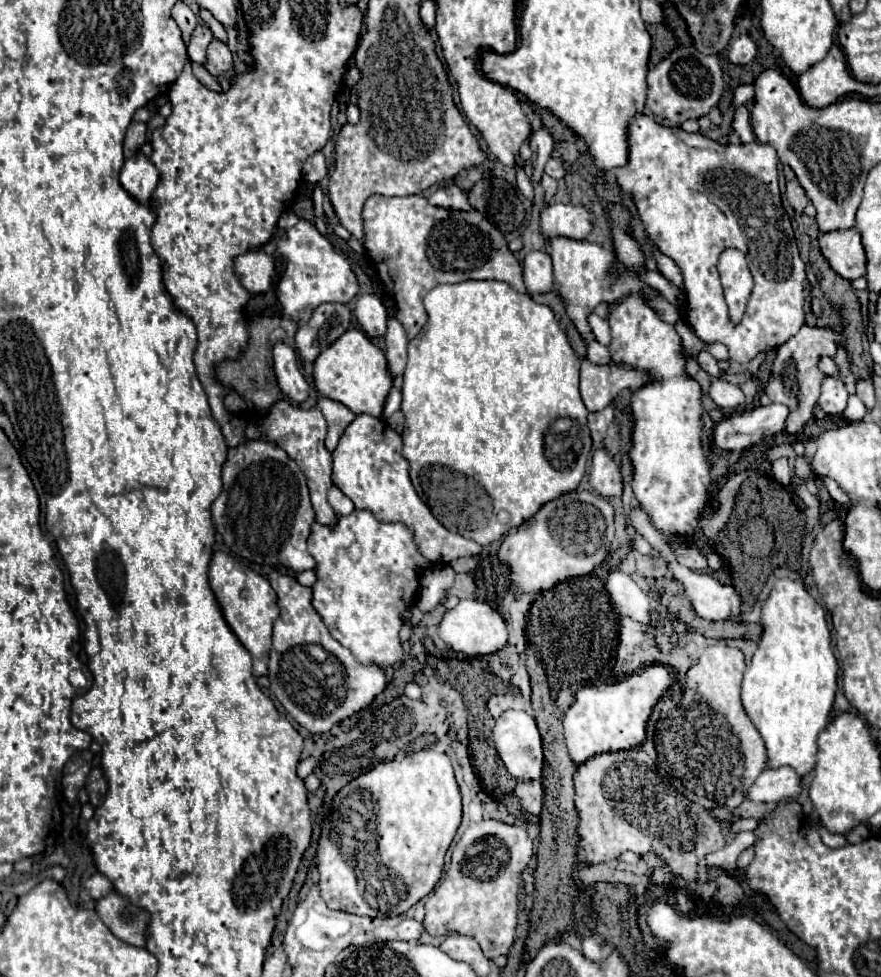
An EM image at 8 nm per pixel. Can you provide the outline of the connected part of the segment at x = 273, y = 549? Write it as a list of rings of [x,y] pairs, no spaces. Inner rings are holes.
[[[247,439],[237,447],[229,449],[229,459],[223,467],[223,491],[211,505],[213,525],[219,527],[223,543],[231,549],[231,553],[251,561],[251,563],[269,563],[269,565],[285,565],[297,573],[315,569],[317,561],[307,551],[307,539],[311,535],[311,525],[315,523],[315,511],[309,501],[309,489],[305,473],[299,465],[289,459],[289,455],[277,447],[273,441]]]

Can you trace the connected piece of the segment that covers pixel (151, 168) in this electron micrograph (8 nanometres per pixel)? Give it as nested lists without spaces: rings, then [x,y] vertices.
[[[135,155],[127,159],[121,169],[121,187],[141,205],[147,205],[153,189],[159,183],[159,171],[145,155]]]

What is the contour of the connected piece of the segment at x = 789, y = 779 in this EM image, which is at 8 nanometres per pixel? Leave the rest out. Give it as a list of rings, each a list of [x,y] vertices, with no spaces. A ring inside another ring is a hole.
[[[791,767],[765,769],[747,791],[747,799],[761,803],[781,803],[801,793],[801,779]]]

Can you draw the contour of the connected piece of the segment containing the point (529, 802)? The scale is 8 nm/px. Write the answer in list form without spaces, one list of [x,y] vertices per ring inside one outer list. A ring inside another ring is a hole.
[[[517,781],[515,797],[519,799],[521,809],[525,809],[531,815],[537,815],[537,799],[541,799],[543,787],[541,781]]]

